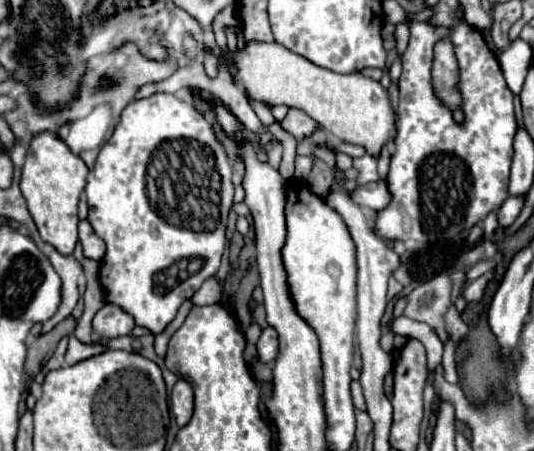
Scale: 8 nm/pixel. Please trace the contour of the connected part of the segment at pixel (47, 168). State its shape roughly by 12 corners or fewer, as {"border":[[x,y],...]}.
{"border":[[53,132],[33,138],[21,192],[41,238],[78,242],[85,162]]}

